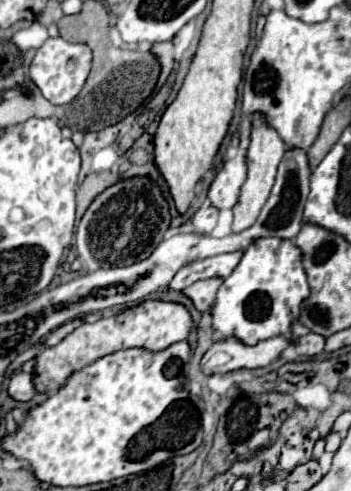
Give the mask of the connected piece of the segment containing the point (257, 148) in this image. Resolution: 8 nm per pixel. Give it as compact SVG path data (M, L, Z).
M255 115L253 119L253 133L251 133L251 145L247 151L247 181L241 187L241 197L237 201L237 205L233 207L235 219L233 219L233 231L239 233L247 227L253 225L253 221L257 219L261 207L265 205L267 197L269 197L269 189L273 189L273 181L277 175L277 165L281 163L281 157L285 155L285 143L279 139L277 131L265 125L265 119L261 115Z

